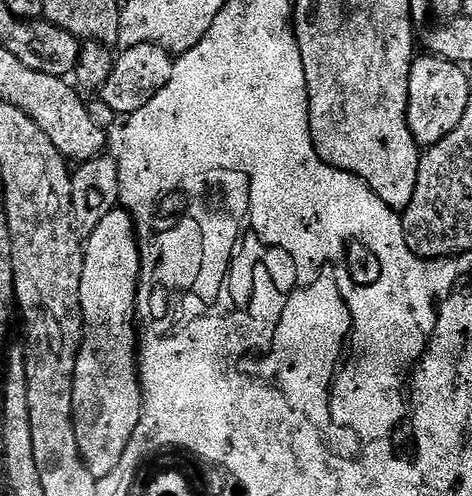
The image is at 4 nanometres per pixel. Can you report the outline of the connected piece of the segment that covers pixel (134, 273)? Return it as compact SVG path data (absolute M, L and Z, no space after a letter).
M121 207L106 214L92 233L86 237L84 244L84 265L82 266L82 314L84 315L84 341L76 359L74 374L74 394L72 395L72 425L78 438L78 450L86 470L96 480L106 478L122 462L126 446L140 421L140 407L144 398L140 395L140 378L135 359L124 360L124 324L133 323L137 315L136 288L140 285L140 241L136 238L136 226L132 217Z

